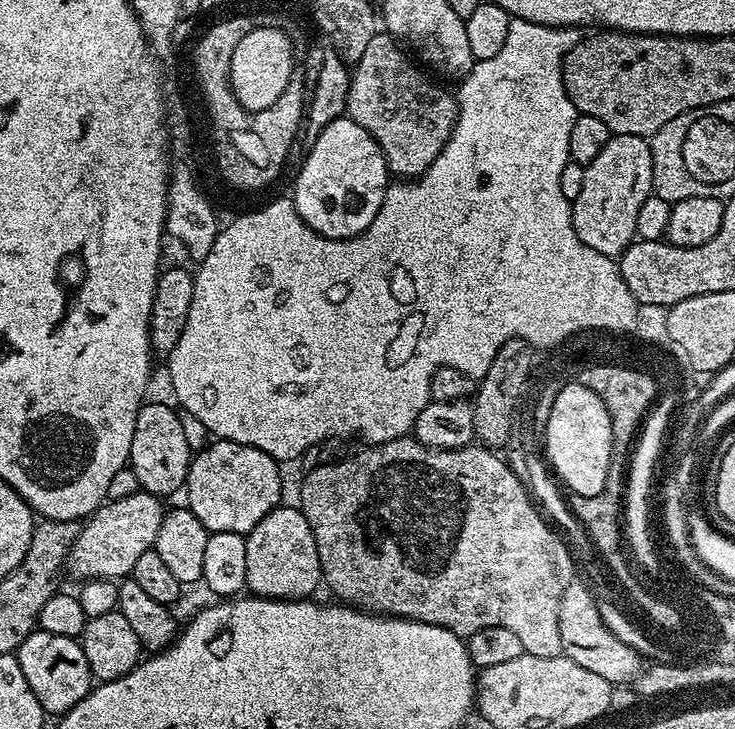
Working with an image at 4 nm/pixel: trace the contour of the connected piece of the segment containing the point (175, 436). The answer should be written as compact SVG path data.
M168 404L140 405L138 422L134 422L134 442L130 442L128 459L132 472L138 478L141 489L152 496L167 498L183 489L188 483L188 467L192 465L194 452L186 444L180 412Z

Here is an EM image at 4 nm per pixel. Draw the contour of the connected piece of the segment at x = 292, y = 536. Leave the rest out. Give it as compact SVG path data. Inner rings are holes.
M278 506L272 512L266 514L266 518L262 518L262 522L258 522L258 526L254 526L254 530L250 530L245 536L246 542L246 588L251 595L264 596L268 600L303 600L313 595L312 591L316 587L321 587L322 577L320 574L320 563L318 562L318 546L314 546L314 530L310 530L310 522L306 522L306 518L300 513L299 507L284 508Z

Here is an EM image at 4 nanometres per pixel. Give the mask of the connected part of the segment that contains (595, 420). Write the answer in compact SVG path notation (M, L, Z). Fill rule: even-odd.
M577 383L558 390L546 422L545 442L551 471L561 485L564 483L569 488L569 493L597 496L609 487L608 468L613 467L610 416L594 390Z

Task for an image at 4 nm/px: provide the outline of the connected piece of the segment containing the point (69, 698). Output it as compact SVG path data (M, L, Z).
M37 630L20 643L14 655L22 666L22 674L26 674L26 682L30 682L30 690L34 690L34 698L42 702L45 713L69 712L94 687L94 677L79 639Z

